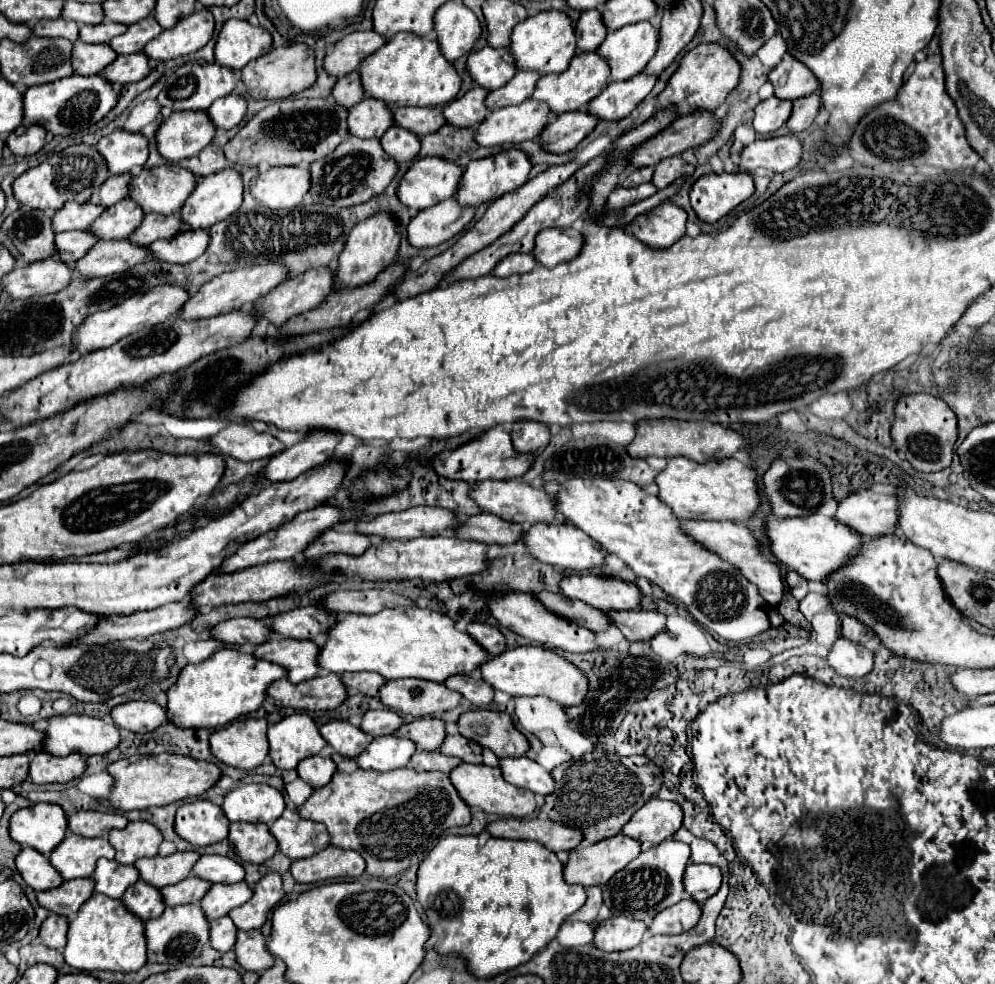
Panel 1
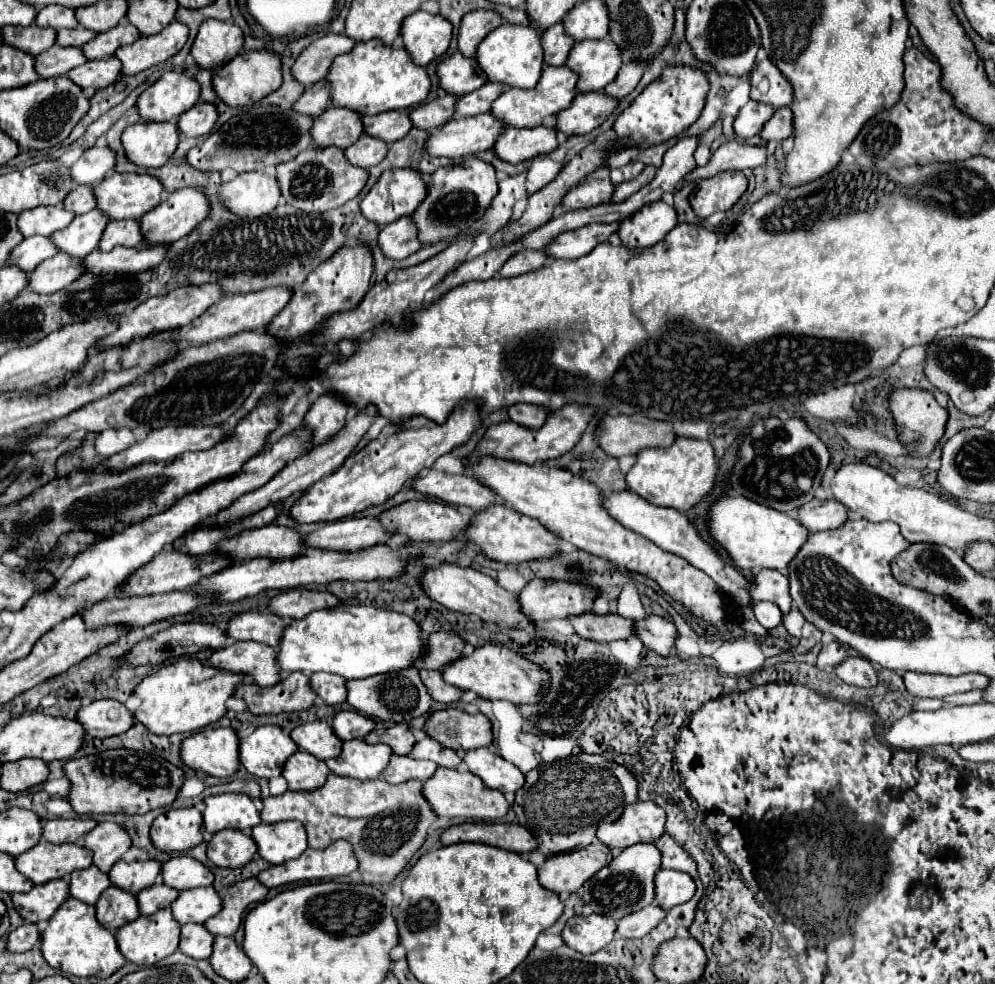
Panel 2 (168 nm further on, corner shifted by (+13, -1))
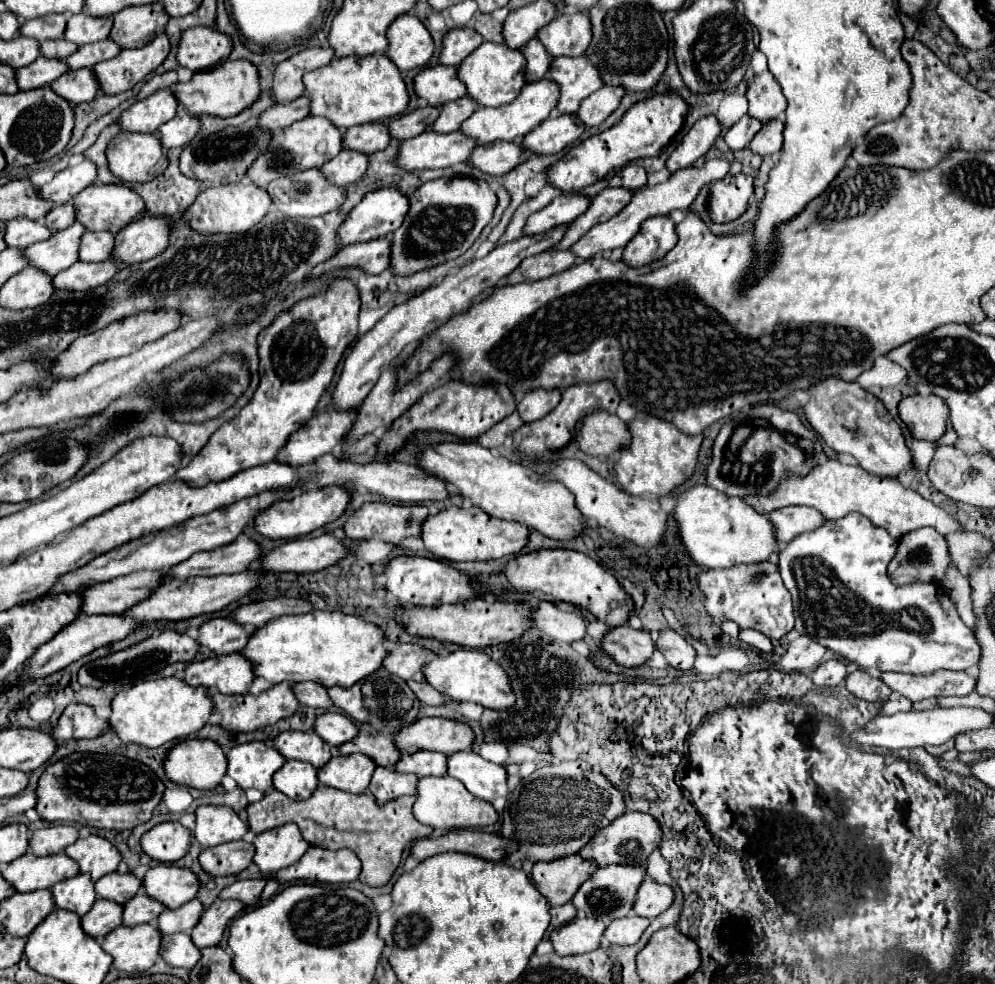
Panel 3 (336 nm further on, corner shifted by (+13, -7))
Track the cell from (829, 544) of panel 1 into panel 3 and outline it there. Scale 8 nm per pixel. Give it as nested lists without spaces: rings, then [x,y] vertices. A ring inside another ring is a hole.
[[[706,484],[684,490],[678,496],[672,516],[678,524],[678,538],[688,558],[704,570],[762,562],[768,560],[768,556],[776,552],[778,546],[774,528],[766,516],[758,514],[742,498],[726,496]]]

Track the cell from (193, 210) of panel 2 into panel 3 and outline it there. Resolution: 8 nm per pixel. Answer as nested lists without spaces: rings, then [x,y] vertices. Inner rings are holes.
[[[140,216],[116,234],[112,260],[124,260],[126,266],[150,260],[168,246],[168,222],[164,218]]]

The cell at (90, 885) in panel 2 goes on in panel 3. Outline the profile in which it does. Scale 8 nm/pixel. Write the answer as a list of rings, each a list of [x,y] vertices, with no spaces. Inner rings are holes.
[[[78,874],[74,878],[62,880],[62,882],[54,884],[50,890],[54,896],[56,908],[76,912],[78,916],[84,916],[96,900],[94,882],[90,880],[88,874]]]

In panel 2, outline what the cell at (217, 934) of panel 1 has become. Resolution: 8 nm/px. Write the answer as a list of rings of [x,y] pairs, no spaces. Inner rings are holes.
[[[186,924],[180,934],[180,950],[192,958],[208,958],[212,954],[214,936],[204,924]],[[184,934],[184,938],[182,938]]]

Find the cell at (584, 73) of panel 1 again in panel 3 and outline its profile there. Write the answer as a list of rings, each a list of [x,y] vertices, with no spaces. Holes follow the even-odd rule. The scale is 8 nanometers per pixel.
[[[542,78],[538,82],[526,84],[520,90],[520,98],[516,98],[512,104],[500,108],[478,108],[468,120],[464,120],[460,132],[466,134],[468,138],[474,138],[478,144],[490,144],[496,140],[520,142],[532,128],[536,128],[540,122],[544,122],[550,116],[550,112],[556,108],[558,96],[560,88],[550,78]]]

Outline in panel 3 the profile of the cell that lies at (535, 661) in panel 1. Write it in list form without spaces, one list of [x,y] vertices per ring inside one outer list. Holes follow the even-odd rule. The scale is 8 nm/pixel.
[[[460,648],[456,652],[450,652],[446,656],[434,656],[424,668],[424,678],[426,682],[436,688],[440,694],[454,698],[458,702],[476,702],[484,708],[494,708],[494,710],[504,710],[514,704],[514,692],[510,688],[506,672],[484,652],[480,650],[466,650]]]

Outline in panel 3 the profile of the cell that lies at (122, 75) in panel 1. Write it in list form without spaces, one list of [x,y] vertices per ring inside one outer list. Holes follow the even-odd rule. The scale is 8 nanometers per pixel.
[[[88,68],[68,70],[58,80],[54,80],[50,88],[64,100],[72,102],[74,106],[82,104],[82,102],[90,102],[98,94],[98,82],[92,74],[94,72]]]

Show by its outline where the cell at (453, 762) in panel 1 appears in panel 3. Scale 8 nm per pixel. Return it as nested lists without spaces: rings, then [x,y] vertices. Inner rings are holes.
[[[378,766],[366,790],[374,796],[378,804],[386,804],[390,800],[396,800],[398,796],[416,794],[416,782],[418,782],[418,776],[414,774],[400,774],[400,772],[394,772],[394,768]]]

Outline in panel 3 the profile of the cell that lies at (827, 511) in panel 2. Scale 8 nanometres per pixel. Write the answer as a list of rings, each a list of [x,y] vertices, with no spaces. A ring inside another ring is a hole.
[[[808,506],[778,508],[770,514],[770,520],[772,520],[772,526],[776,528],[778,544],[786,544],[788,540],[792,540],[792,536],[814,530],[824,522],[820,512],[816,512],[814,508],[808,508]]]

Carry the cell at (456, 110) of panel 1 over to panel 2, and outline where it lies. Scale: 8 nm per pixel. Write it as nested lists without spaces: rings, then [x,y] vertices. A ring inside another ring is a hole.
[[[454,94],[438,96],[436,100],[426,102],[426,104],[418,106],[416,110],[412,110],[410,120],[416,128],[422,128],[422,130],[440,128],[440,126],[444,126],[444,122],[450,122],[454,118],[456,100],[458,100],[458,96],[454,96]]]

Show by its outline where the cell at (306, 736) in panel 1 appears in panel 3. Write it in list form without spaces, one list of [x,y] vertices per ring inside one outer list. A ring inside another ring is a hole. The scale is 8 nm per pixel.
[[[248,742],[248,744],[240,744],[228,750],[228,776],[236,780],[238,788],[248,790],[248,788],[256,788],[260,792],[266,792],[272,786],[272,776],[274,772],[284,764],[284,756],[280,752],[274,750],[274,746],[270,742]]]

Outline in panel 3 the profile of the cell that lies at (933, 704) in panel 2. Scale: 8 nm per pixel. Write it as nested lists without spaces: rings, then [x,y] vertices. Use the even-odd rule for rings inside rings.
[[[894,696],[890,698],[882,708],[880,708],[881,715],[892,715],[896,712],[902,712],[902,710],[910,710],[912,708],[912,702],[908,702],[908,698],[904,696]]]

